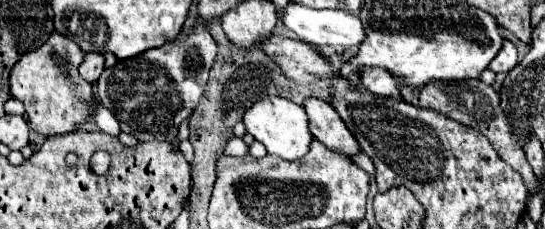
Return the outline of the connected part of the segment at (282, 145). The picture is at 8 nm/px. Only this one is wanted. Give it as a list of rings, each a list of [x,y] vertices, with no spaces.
[[[264,96],[256,104],[244,110],[242,122],[246,126],[246,132],[252,134],[258,142],[262,142],[268,150],[268,154],[280,156],[284,160],[298,160],[306,154],[308,144],[312,140],[312,134],[308,130],[308,116],[302,106],[282,98],[282,96]]]

